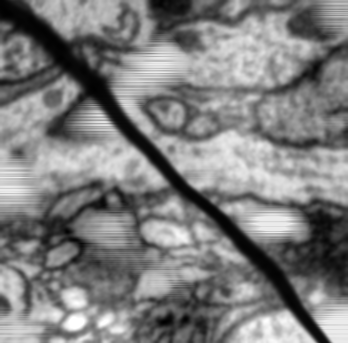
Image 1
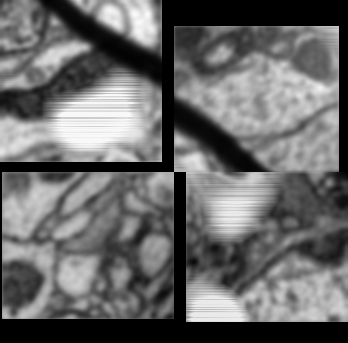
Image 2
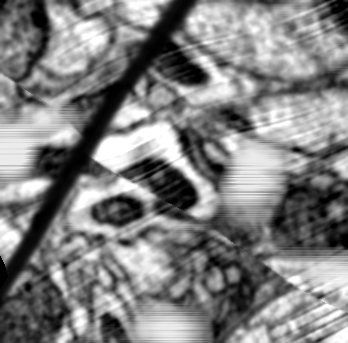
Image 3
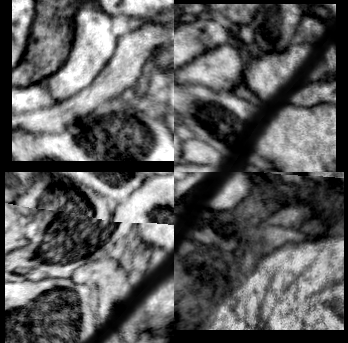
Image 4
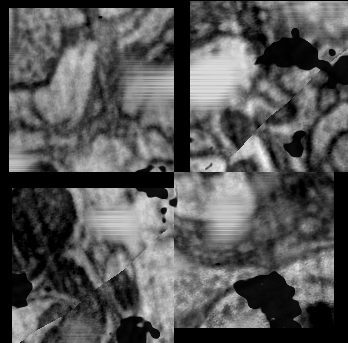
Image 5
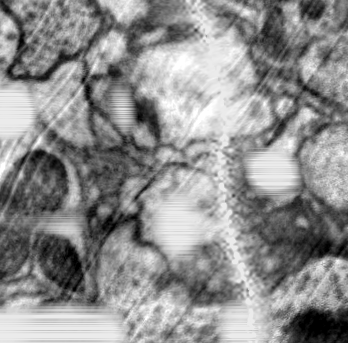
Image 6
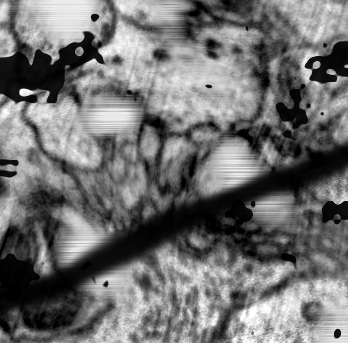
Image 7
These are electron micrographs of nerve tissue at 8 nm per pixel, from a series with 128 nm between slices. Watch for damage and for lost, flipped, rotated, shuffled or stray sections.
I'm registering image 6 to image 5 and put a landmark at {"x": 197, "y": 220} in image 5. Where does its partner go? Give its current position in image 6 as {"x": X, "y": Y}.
{"x": 203, "y": 253}

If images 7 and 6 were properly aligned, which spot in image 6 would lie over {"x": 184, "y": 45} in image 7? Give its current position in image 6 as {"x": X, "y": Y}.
{"x": 185, "y": 42}

